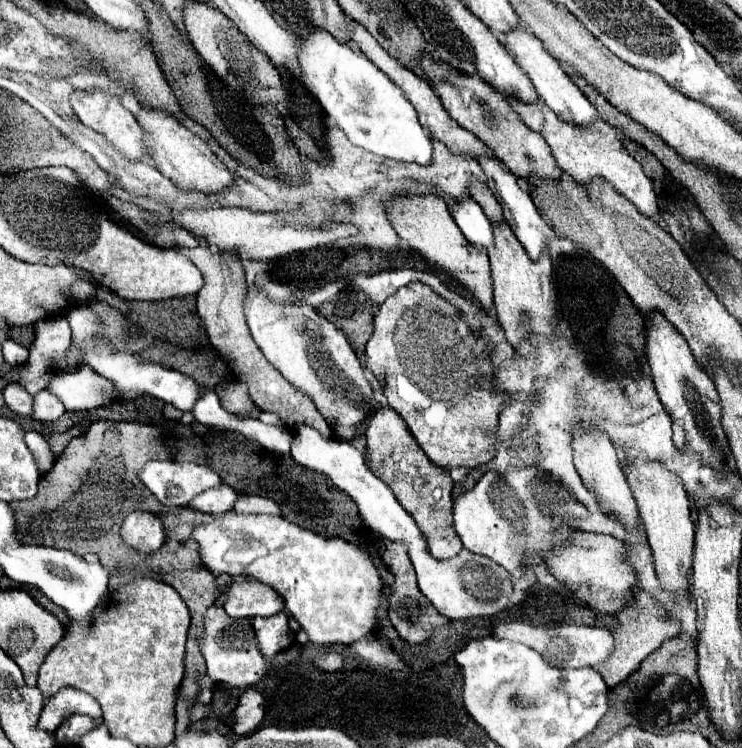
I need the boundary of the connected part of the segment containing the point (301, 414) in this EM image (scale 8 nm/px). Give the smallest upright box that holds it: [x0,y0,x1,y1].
[179,244,333,440]

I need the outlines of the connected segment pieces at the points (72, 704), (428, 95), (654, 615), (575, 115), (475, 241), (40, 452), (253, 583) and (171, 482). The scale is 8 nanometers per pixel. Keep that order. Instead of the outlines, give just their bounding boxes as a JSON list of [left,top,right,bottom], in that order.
[[39,688,101,732],[351,20,491,158],[593,592,679,688],[505,28,599,126],[455,198,493,250],[25,432,53,472],[223,580,285,618],[137,460,221,506]]

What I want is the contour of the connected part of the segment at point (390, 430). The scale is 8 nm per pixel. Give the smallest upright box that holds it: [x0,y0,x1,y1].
[365,406,463,560]

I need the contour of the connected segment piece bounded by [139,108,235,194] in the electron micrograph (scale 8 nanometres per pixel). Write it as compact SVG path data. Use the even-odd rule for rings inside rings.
M141 110L139 126L147 132L147 142L153 152L153 162L163 176L175 182L181 192L201 192L201 194L219 194L231 186L235 186L233 174L219 160L219 156L209 148L205 140L195 136L183 124L179 124L173 116L159 110Z

